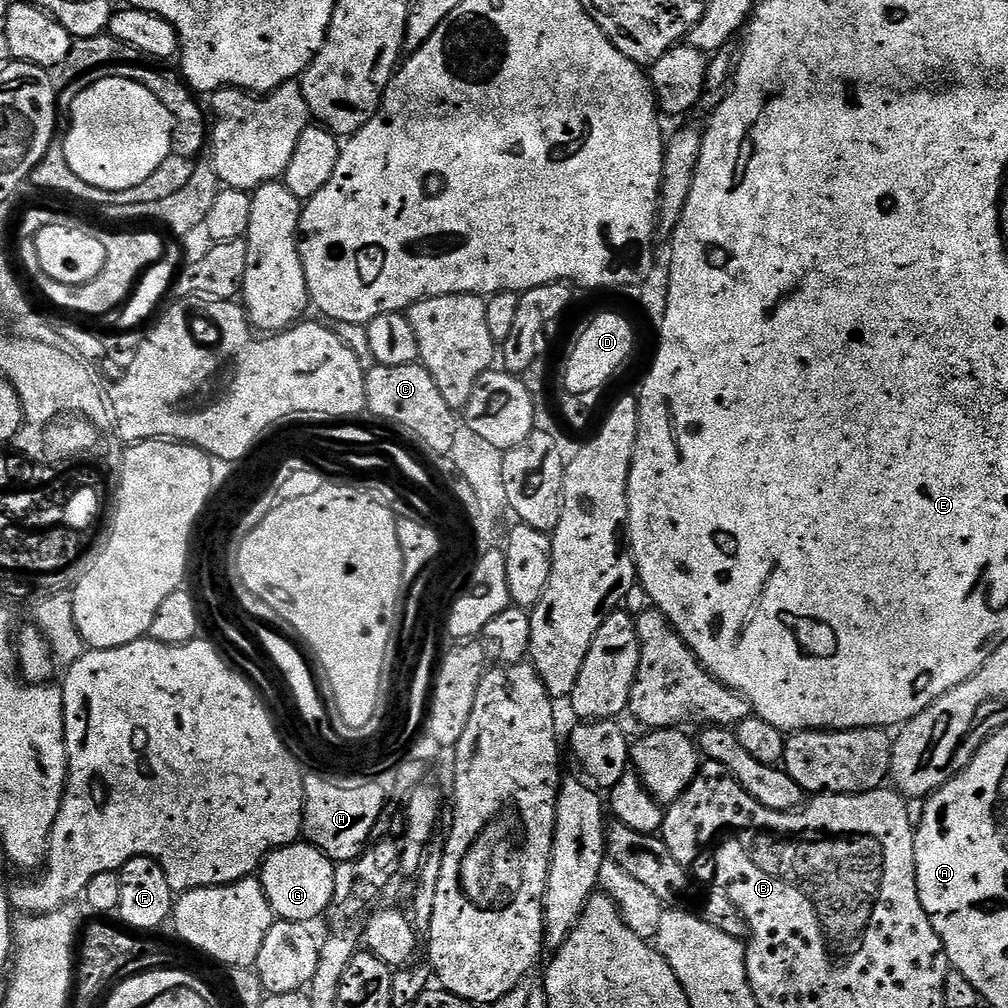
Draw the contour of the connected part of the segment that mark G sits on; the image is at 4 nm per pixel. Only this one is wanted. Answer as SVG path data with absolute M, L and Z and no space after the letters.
M307 842L287 844L268 853L258 869L258 879L264 888L273 913L281 920L308 924L334 904L334 874L336 864Z

